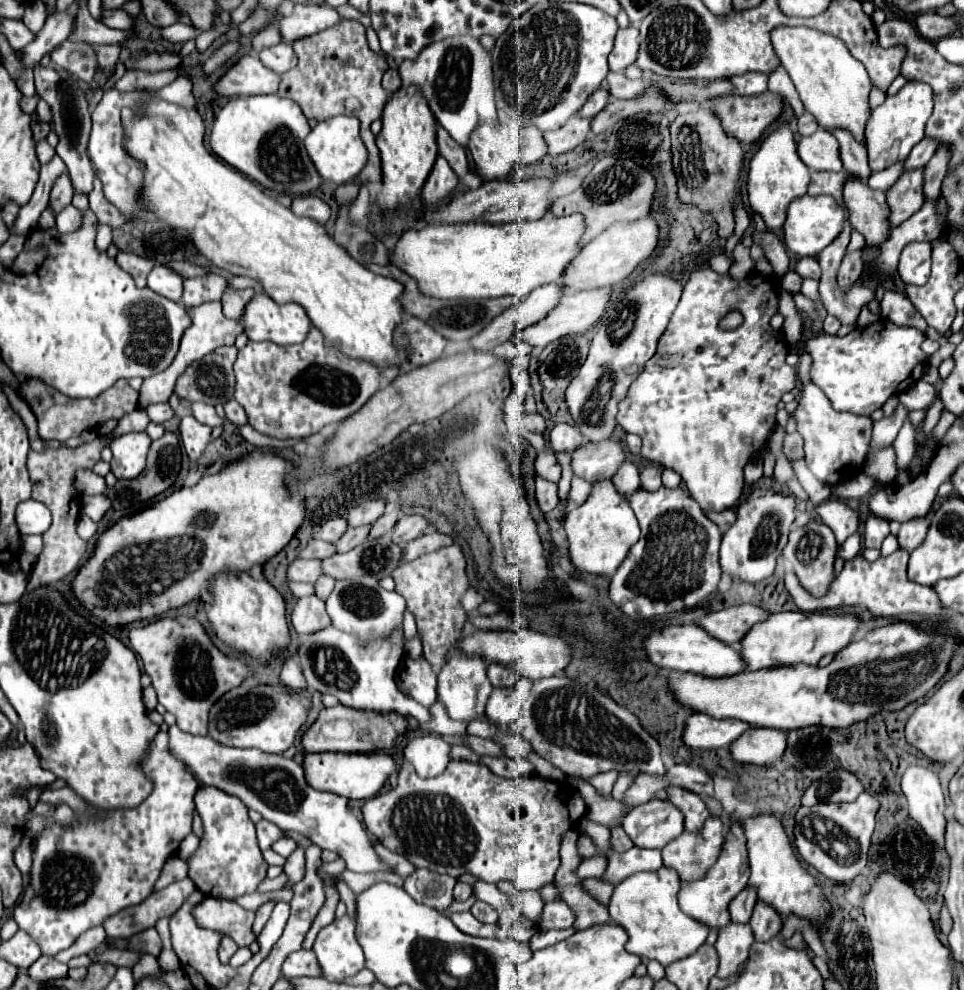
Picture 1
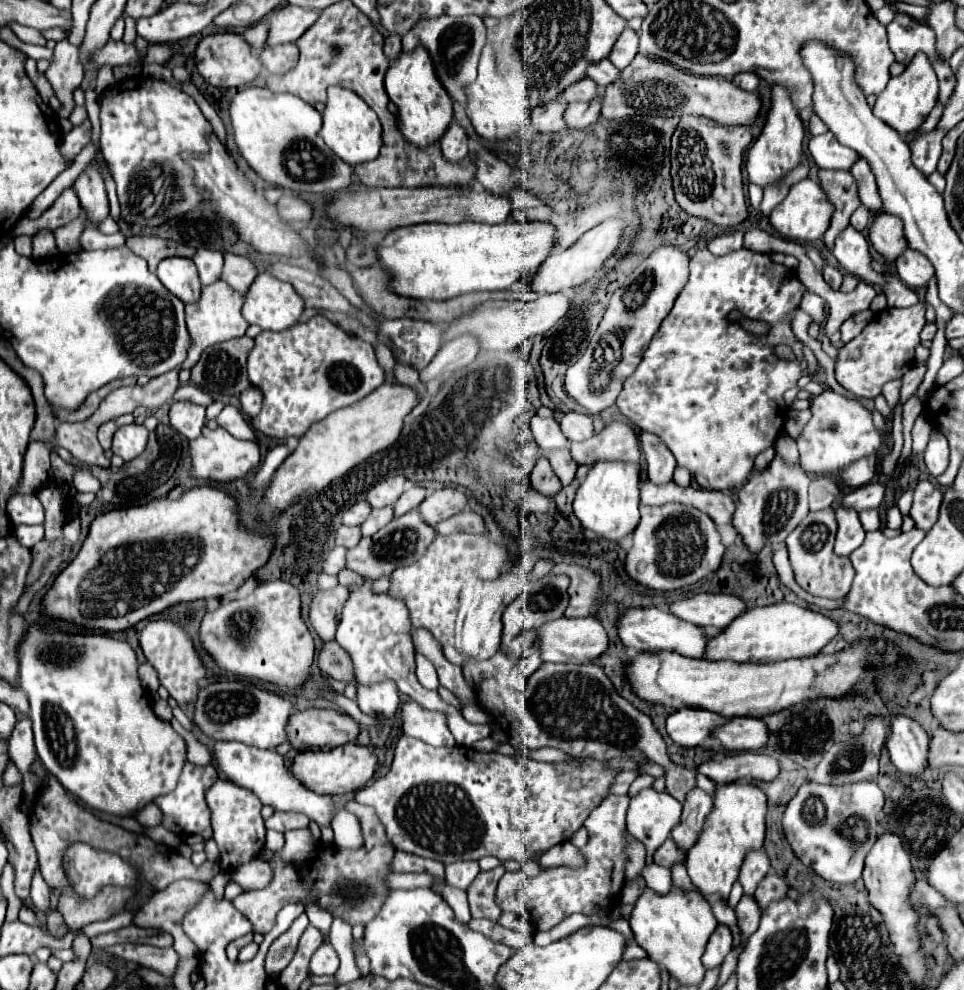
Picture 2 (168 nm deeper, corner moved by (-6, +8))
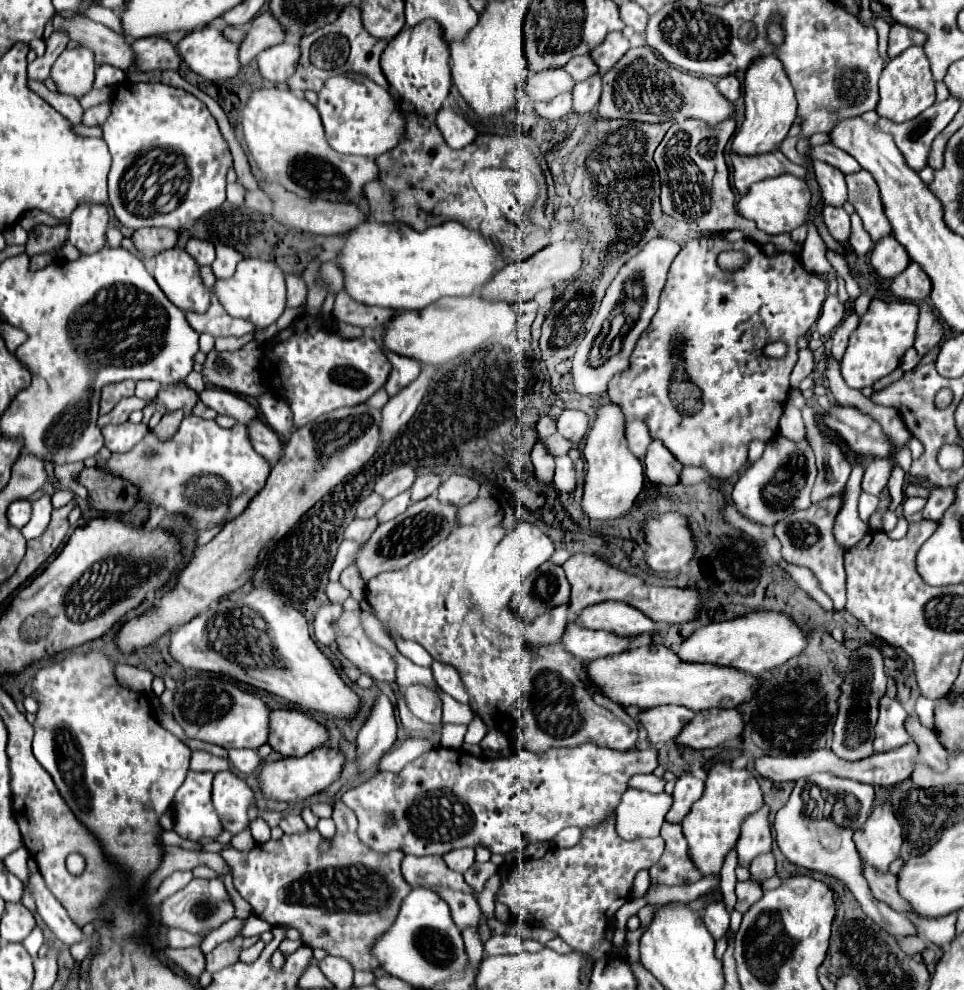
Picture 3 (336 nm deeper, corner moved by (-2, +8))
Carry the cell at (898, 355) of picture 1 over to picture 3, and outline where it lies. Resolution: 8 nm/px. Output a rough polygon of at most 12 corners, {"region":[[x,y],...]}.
{"region":[[874,298],[840,364],[862,390],[898,368],[918,308]]}

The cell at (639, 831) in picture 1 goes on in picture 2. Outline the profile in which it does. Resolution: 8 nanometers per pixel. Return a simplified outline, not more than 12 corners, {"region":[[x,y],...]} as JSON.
{"region":[[646,788],[630,798],[626,828],[646,864],[680,824],[682,804]]}

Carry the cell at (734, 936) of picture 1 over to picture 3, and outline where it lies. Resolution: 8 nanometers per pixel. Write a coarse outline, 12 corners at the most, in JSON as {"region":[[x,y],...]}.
{"region":[[752,882],[736,884],[736,910],[746,912],[762,898],[762,886]]}

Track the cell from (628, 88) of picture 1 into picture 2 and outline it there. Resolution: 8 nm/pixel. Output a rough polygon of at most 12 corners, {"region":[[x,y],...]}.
{"region":[[608,58],[592,64],[586,74],[602,88],[620,78]]}

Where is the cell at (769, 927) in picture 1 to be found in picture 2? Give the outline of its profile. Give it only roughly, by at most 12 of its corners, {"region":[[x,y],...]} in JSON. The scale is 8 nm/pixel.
{"region":[[770,874],[760,882],[754,900],[760,910],[770,902],[786,898],[786,882],[778,874]]}

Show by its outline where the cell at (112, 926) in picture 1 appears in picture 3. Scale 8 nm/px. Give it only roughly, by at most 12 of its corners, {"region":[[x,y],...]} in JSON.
{"region":[[220,878],[162,902],[162,924],[212,932],[236,908]]}

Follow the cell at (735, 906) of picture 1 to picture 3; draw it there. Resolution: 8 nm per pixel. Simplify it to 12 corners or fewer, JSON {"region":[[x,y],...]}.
{"region":[[770,806],[744,820],[736,850],[738,862],[770,852]]}

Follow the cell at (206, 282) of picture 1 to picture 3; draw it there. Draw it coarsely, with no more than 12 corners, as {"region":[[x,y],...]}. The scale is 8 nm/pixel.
{"region":[[190,238],[186,252],[200,264],[214,262],[214,246]]}

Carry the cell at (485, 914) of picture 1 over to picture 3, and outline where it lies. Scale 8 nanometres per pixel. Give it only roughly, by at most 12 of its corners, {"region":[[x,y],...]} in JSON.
{"region":[[492,862],[472,864],[464,880],[480,894],[498,868]]}

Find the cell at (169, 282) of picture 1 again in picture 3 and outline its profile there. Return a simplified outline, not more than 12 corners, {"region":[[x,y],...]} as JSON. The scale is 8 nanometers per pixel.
{"region":[[174,246],[156,254],[154,280],[184,312],[204,312],[200,266]]}

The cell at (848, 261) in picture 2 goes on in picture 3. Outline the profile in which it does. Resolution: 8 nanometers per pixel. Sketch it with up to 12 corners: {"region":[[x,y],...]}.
{"region":[[824,204],[824,222],[834,240],[850,238],[844,208]]}

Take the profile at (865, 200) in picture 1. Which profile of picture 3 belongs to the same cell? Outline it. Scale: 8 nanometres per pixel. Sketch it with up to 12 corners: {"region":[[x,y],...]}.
{"region":[[892,236],[874,244],[870,262],[880,278],[896,278],[910,264]]}

